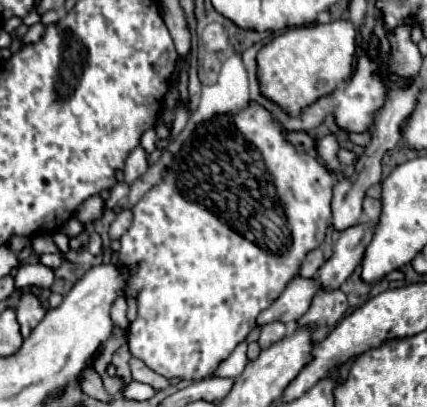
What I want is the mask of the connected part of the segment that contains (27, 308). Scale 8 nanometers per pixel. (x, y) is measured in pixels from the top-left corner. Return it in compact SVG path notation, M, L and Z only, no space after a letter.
M23 292L19 306L17 306L17 320L21 324L21 334L27 336L31 328L35 328L41 322L45 312L47 310L41 306L39 298L33 292Z

